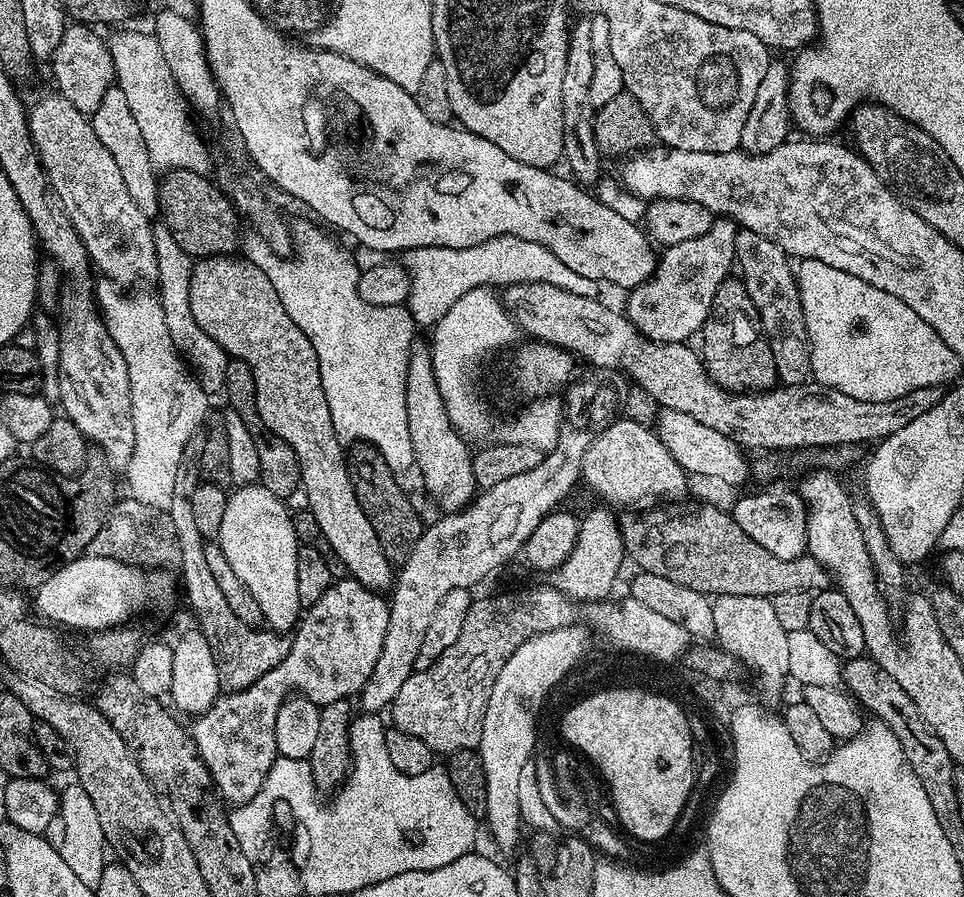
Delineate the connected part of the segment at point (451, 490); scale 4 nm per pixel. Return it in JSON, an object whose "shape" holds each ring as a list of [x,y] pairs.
{"shape":[[[417,338],[412,342],[410,362],[406,370],[406,420],[410,422],[410,440],[416,455],[415,467],[420,468],[424,475],[424,488],[444,507],[445,513],[458,512],[468,507],[477,495],[478,487],[475,482],[473,453],[468,452],[469,441],[457,432],[450,418],[447,417],[446,406],[443,405],[442,394],[439,393],[438,381],[434,376],[434,363],[431,362],[431,350],[423,339]]]}

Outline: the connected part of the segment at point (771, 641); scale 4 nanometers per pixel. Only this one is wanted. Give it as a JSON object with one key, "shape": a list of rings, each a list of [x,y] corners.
{"shape":[[[726,594],[712,600],[714,610],[715,639],[719,647],[732,652],[749,673],[756,675],[756,688],[766,703],[772,704],[784,692],[784,683],[790,677],[790,642],[786,630],[782,630],[774,606],[767,596],[750,594]]]}

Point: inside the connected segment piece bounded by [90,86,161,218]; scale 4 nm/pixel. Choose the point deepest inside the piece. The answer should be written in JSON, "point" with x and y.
{"point":[114,123]}

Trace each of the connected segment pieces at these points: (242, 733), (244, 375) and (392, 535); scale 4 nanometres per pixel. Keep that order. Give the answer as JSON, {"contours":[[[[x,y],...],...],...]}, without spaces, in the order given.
{"contours":[[[[340,578],[332,583],[330,590],[326,590],[326,594],[322,594],[322,598],[318,598],[318,602],[314,602],[314,606],[310,606],[300,617],[300,623],[294,629],[294,635],[291,637],[292,645],[286,654],[286,658],[282,658],[282,662],[278,662],[278,666],[274,666],[274,670],[270,670],[270,674],[264,674],[262,678],[258,678],[258,682],[254,682],[250,686],[246,686],[246,690],[241,692],[224,692],[217,696],[216,701],[212,703],[206,711],[201,712],[195,717],[190,724],[190,735],[196,744],[196,752],[202,758],[202,762],[208,767],[208,775],[212,778],[215,791],[219,793],[225,801],[233,800],[233,805],[249,803],[262,790],[262,786],[266,782],[266,774],[270,774],[270,766],[275,762],[278,755],[276,751],[276,743],[274,742],[274,718],[278,718],[278,710],[282,706],[282,702],[287,700],[293,693],[310,698],[310,702],[318,705],[329,704],[330,702],[338,702],[339,700],[348,700],[355,697],[366,686],[366,682],[370,678],[370,674],[374,670],[374,664],[378,662],[378,658],[382,654],[382,641],[386,638],[386,626],[388,625],[388,606],[389,601],[385,599],[379,592],[375,592],[373,588],[367,588],[351,578]]],[[[229,359],[224,371],[223,395],[228,396],[227,407],[236,412],[238,418],[242,418],[242,422],[246,422],[246,430],[250,430],[254,438],[254,447],[258,450],[258,466],[260,467],[258,483],[266,490],[270,490],[270,494],[281,498],[287,498],[290,494],[301,491],[298,454],[294,454],[294,450],[290,450],[290,446],[286,446],[286,442],[282,442],[282,438],[278,438],[278,434],[274,434],[268,429],[266,422],[262,422],[258,414],[258,390],[254,382],[254,374],[250,374],[250,366],[246,366],[246,362]]],[[[357,443],[347,453],[348,472],[354,482],[354,494],[358,494],[358,506],[362,506],[362,514],[370,518],[370,526],[374,526],[374,534],[378,534],[378,542],[382,542],[382,550],[393,565],[403,565],[410,558],[414,546],[418,546],[418,538],[424,533],[425,521],[420,521],[416,508],[410,497],[404,493],[399,484],[397,473],[382,458],[382,454],[371,444]]]]}

